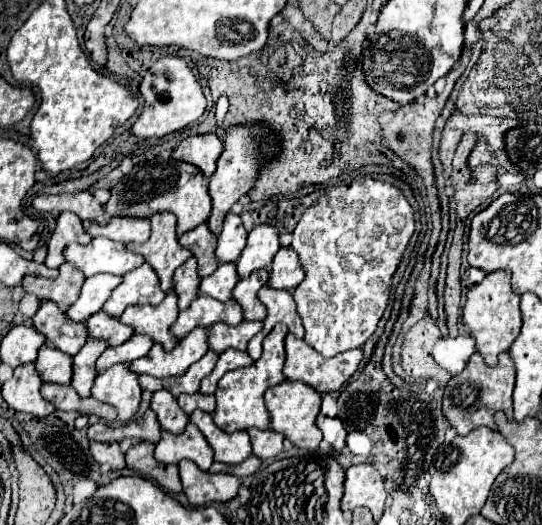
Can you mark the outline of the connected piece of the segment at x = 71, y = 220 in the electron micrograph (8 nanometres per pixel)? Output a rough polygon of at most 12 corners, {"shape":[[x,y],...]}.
{"shape":[[63,211],[49,241],[45,265],[59,269],[63,251],[83,231],[81,219]]}

